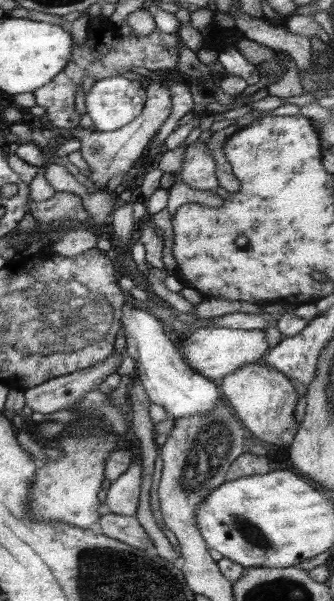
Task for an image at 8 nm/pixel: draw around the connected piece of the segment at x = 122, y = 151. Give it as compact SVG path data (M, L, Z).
M147 82L145 84L145 92L147 92L147 100L145 100L145 110L141 110L141 114L129 122L127 126L123 126L121 130L115 132L95 132L91 128L83 130L83 150L81 156L87 162L87 166L91 168L91 182L95 182L95 186L101 190L105 186L107 180L111 180L111 176L115 174L125 174L131 164L135 162L135 158L141 156L141 152L145 150L147 144L151 144L149 140L155 138L153 134L161 130L161 126L165 124L165 120L171 114L171 92L169 88L163 84L155 84L155 82Z

